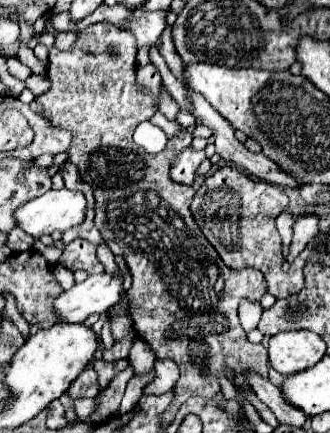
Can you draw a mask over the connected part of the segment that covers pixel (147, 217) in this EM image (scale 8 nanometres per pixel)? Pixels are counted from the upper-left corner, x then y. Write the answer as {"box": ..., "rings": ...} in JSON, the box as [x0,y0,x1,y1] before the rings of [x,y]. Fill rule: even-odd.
{"box":[34,23,268,415],"rings":[[[110,23],[90,25],[72,49],[60,51],[54,47],[50,51],[48,79],[52,87],[34,101],[42,107],[44,119],[52,127],[72,133],[66,155],[78,167],[80,177],[92,191],[94,185],[102,185],[94,195],[94,221],[112,253],[124,255],[134,279],[126,291],[134,331],[156,353],[156,359],[172,359],[180,367],[180,379],[172,389],[172,411],[198,395],[220,401],[220,407],[230,415],[244,415],[240,401],[224,399],[220,377],[224,377],[226,367],[232,369],[240,383],[236,387],[238,395],[246,403],[250,385],[244,371],[254,369],[268,379],[266,347],[250,343],[238,321],[240,301],[262,301],[268,293],[266,279],[252,267],[232,269],[222,263],[188,209],[194,189],[170,181],[170,159],[192,143],[188,131],[170,139],[158,155],[148,155],[134,141],[120,143],[120,139],[132,139],[136,125],[156,111],[154,101],[134,83],[136,51],[136,39],[128,29],[118,29]]]}

